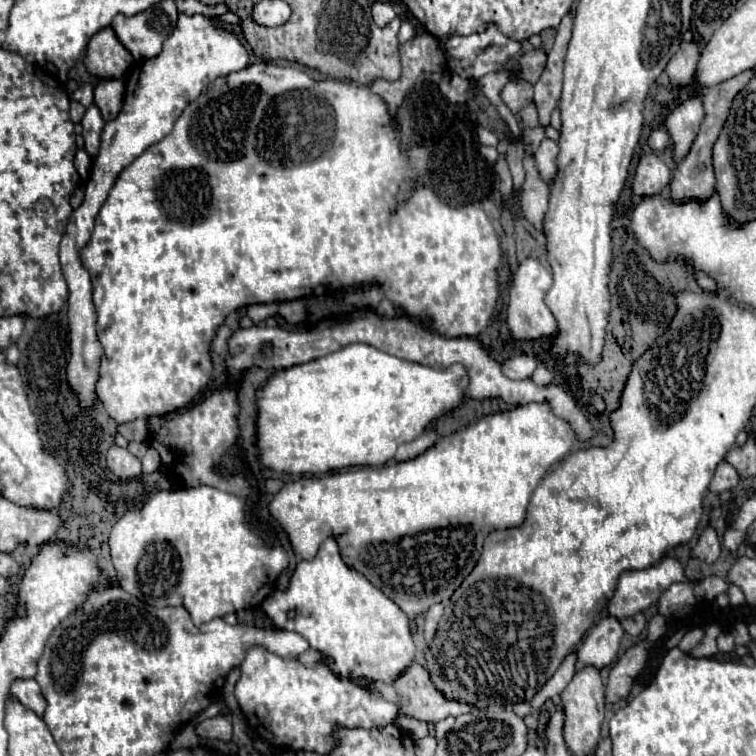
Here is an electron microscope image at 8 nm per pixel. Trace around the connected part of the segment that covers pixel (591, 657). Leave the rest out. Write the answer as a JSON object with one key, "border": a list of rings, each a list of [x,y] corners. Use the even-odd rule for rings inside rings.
{"border":[[[612,616],[602,618],[582,640],[582,644],[576,648],[576,672],[586,668],[586,666],[594,666],[598,670],[602,670],[604,666],[612,664],[618,648],[620,648],[620,640],[624,636],[624,630],[620,626],[620,622]]]}

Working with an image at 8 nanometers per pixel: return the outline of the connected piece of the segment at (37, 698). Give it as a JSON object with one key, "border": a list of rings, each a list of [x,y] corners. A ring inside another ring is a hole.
{"border":[[[32,678],[30,680],[16,680],[12,684],[10,692],[12,692],[12,696],[20,704],[24,704],[32,712],[36,712],[40,718],[44,716],[44,712],[46,712],[46,700],[44,700],[44,696],[42,696],[40,686],[38,686],[36,680],[32,680]]]}

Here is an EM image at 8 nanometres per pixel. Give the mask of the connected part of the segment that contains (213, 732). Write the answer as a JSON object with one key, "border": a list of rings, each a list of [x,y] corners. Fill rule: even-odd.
{"border":[[[214,716],[196,726],[196,734],[200,738],[216,738],[230,742],[232,740],[232,722],[226,716]]]}

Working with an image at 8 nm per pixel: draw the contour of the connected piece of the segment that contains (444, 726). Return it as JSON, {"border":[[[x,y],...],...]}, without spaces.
{"border":[[[447,717],[444,720],[440,720],[435,724],[435,738],[436,740],[442,739],[448,732],[451,731],[451,727],[455,723],[455,718],[454,717]]]}

